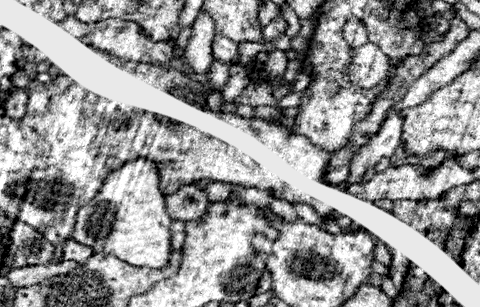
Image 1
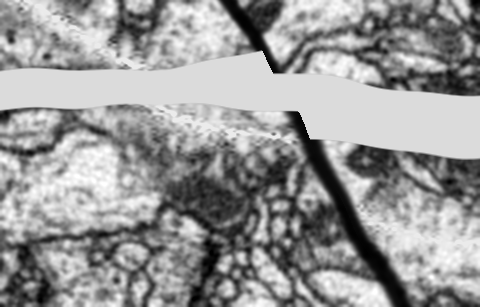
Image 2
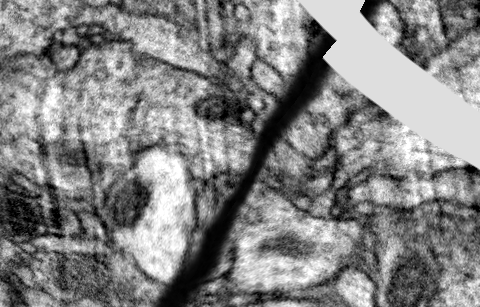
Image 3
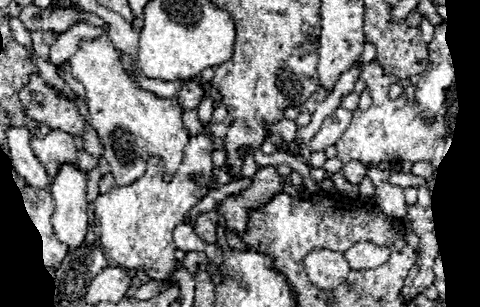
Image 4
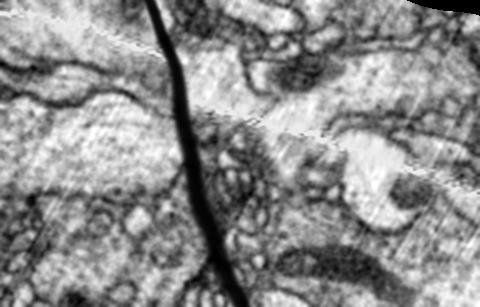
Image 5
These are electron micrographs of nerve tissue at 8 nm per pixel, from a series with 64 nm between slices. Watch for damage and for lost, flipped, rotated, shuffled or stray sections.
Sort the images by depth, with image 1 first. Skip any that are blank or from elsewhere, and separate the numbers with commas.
1, 3, 4, 2, 5

